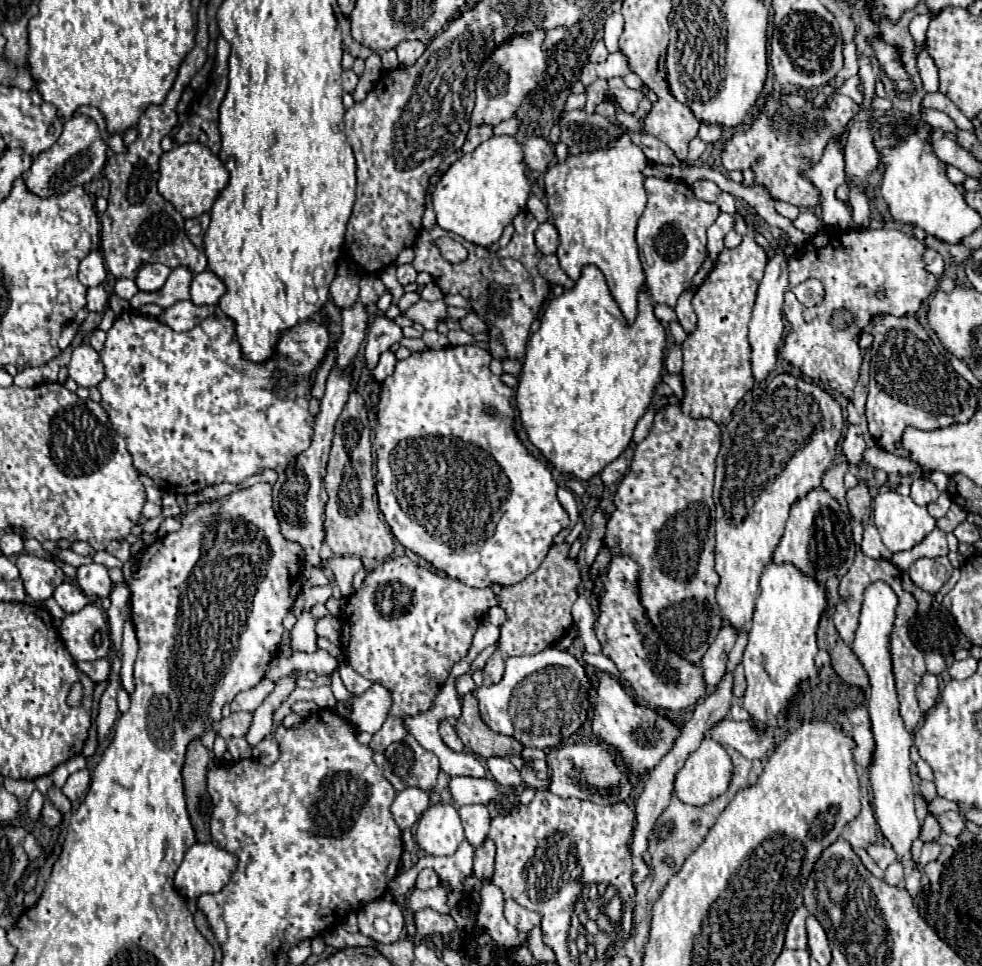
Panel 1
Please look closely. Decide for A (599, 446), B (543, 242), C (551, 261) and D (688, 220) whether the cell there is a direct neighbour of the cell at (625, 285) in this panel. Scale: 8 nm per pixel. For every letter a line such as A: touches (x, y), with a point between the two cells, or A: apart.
A: touches (611, 291)
B: touches (557, 232)
C: touches (563, 269)
D: touches (635, 232)

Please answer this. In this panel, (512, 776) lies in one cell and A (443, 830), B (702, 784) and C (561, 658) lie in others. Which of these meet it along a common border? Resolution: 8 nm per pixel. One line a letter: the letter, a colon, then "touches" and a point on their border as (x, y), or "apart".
A: apart
B: apart
C: apart

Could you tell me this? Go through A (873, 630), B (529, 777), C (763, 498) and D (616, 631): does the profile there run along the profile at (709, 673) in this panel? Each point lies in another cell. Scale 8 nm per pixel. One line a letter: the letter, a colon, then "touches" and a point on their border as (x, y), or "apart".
A: apart
B: apart
C: touches (731, 626)
D: touches (702, 677)

